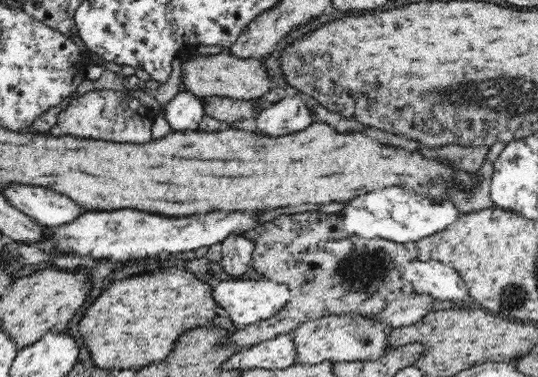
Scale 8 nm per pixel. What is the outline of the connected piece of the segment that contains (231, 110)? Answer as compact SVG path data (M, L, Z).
M209 97L207 103L204 103L205 114L218 118L223 122L232 122L232 120L254 120L257 113L262 109L254 109L252 107L252 100L241 101L238 99L229 99L223 97Z

